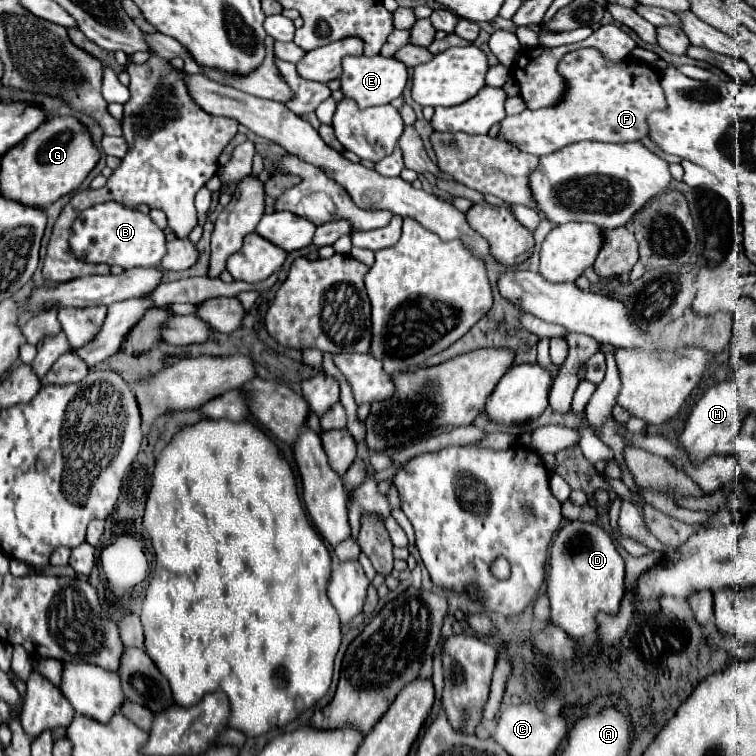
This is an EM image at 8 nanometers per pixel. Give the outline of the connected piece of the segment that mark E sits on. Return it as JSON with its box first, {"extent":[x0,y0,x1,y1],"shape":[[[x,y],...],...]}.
{"extent":[342,55,408,109],"shape":[[[348,55],[342,61],[342,91],[346,97],[356,99],[360,109],[372,107],[372,105],[384,105],[390,103],[392,99],[400,97],[406,83],[408,83],[408,67],[404,63],[400,63],[394,57],[384,57],[384,55],[374,55],[374,57],[366,57],[366,55]]]}

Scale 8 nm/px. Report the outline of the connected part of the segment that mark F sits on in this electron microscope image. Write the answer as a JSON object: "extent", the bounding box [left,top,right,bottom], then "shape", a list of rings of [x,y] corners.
{"extent":[500,47,666,155],"shape":[[[586,47],[570,51],[558,63],[564,79],[560,103],[544,109],[524,109],[500,123],[500,135],[532,155],[550,155],[578,141],[640,141],[648,135],[648,115],[666,109],[660,73],[636,59],[610,61],[598,49]]]}

